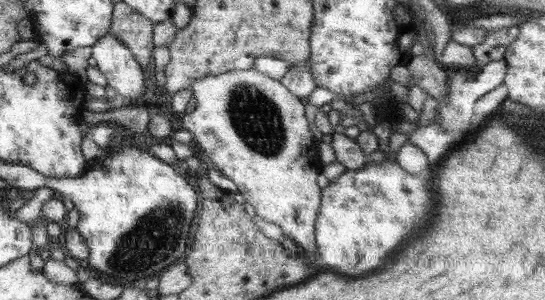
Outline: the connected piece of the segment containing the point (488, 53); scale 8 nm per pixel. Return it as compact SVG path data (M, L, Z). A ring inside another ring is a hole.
M508 26L507 28L488 32L484 41L472 46L472 51L474 57L478 59L478 64L482 65L492 61L502 63L508 46L518 36L518 26Z

